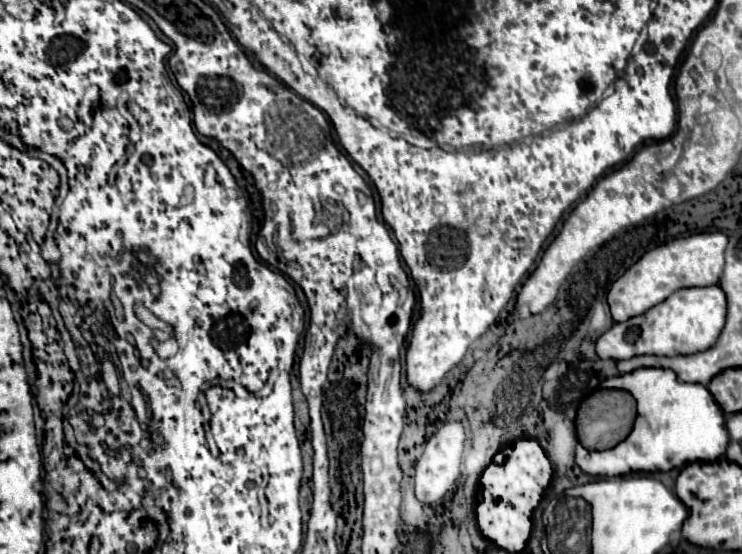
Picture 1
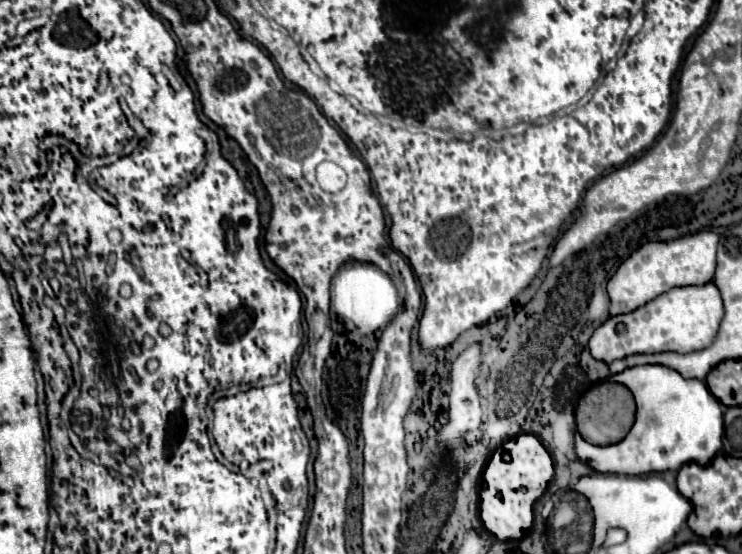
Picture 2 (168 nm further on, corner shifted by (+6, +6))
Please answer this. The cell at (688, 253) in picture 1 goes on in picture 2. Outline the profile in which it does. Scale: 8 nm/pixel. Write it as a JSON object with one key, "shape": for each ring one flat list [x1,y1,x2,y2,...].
{"shape":[[697,232,669,242,647,242,633,252,615,272,607,284,611,298,611,316,629,314,649,300,669,292,677,286,703,286,713,280,715,274,715,248,719,236,715,232]]}

